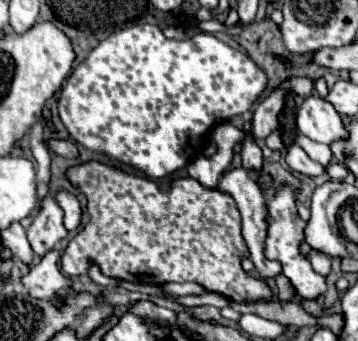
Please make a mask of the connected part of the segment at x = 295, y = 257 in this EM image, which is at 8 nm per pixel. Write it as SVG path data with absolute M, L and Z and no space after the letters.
M283 186L269 202L269 236L265 242L265 256L269 260L279 260L283 266L283 274L291 280L295 286L297 294L303 298L317 298L325 292L325 278L315 274L311 264L299 254L299 242L303 240L303 228L305 222L297 218L297 208L295 208L295 192L289 186Z

